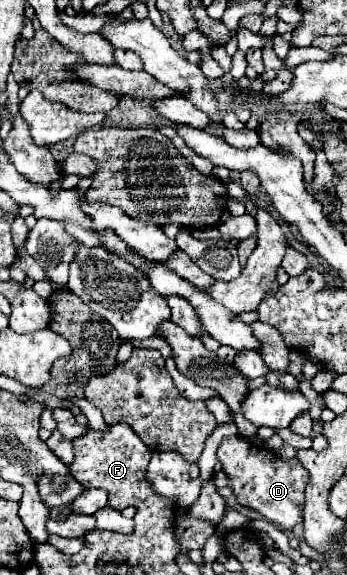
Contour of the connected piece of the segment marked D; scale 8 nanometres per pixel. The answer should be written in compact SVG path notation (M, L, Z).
M243 436L225 438L217 450L217 456L223 464L223 472L229 476L229 486L233 488L239 504L261 512L269 522L279 524L285 530L293 530L299 522L303 522L303 492L309 482L309 472L303 468L299 458L285 462L271 450L249 446Z

